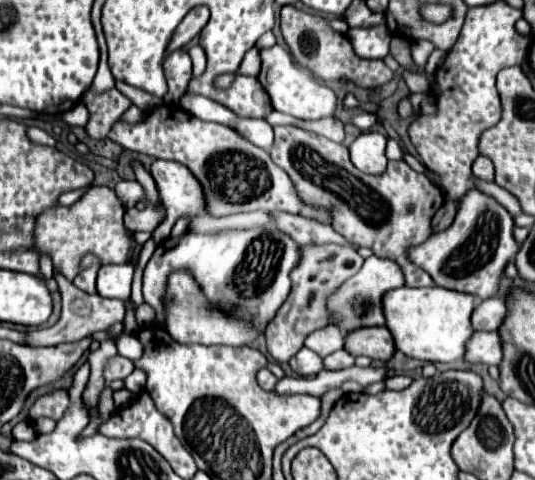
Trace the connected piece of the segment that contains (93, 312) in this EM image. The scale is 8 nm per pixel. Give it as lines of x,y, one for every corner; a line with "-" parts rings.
60,270
54,272
54,280
60,286
64,314
60,316
60,320
52,328
28,332
26,340
28,340
30,346
56,346
56,344
64,344
64,342
78,342
78,340
94,334
94,332
110,328
114,322
124,320
124,316
126,316
126,302
124,300
108,300
108,298
102,298
100,294
86,294
86,292
78,290
72,282
68,282
60,274

